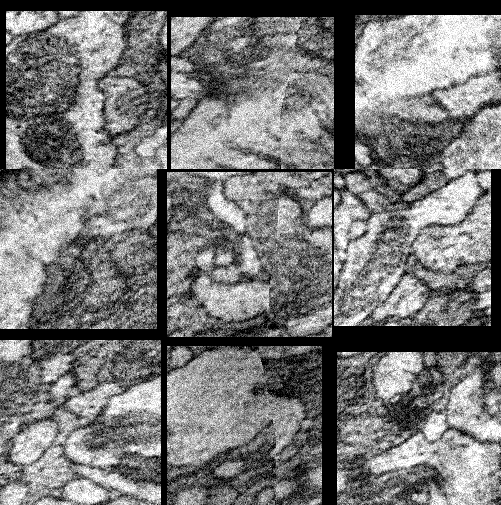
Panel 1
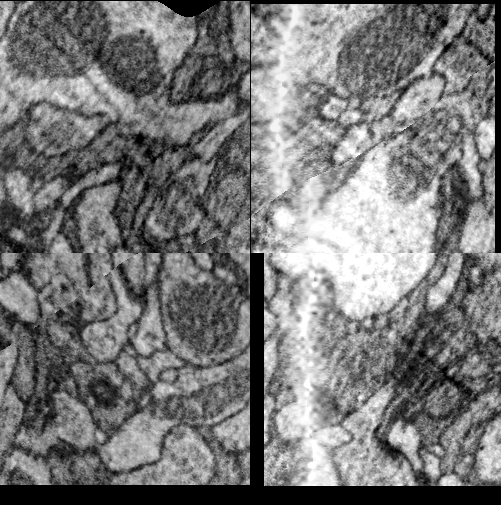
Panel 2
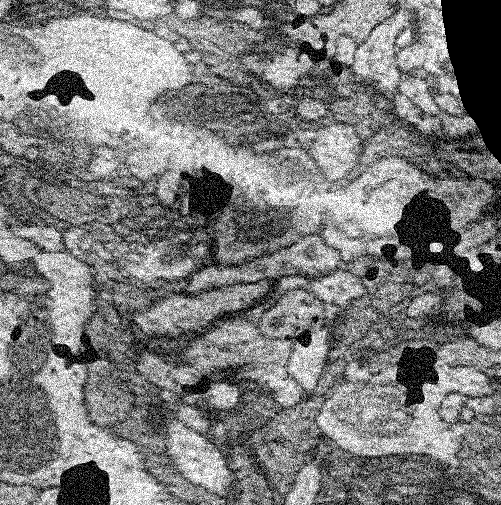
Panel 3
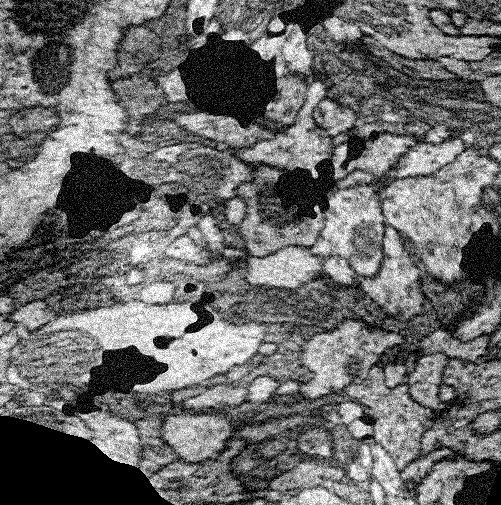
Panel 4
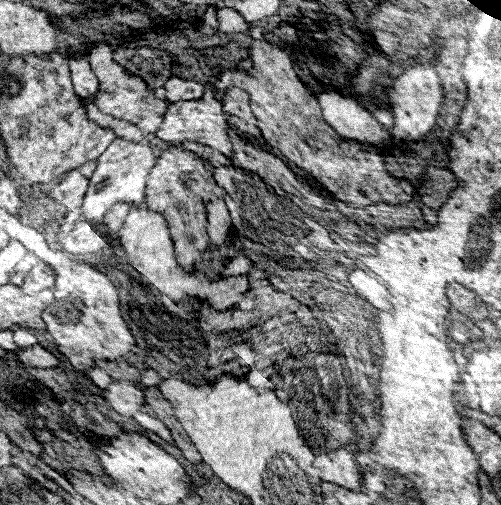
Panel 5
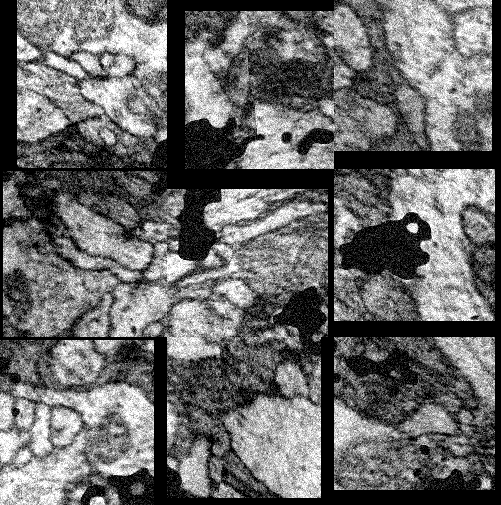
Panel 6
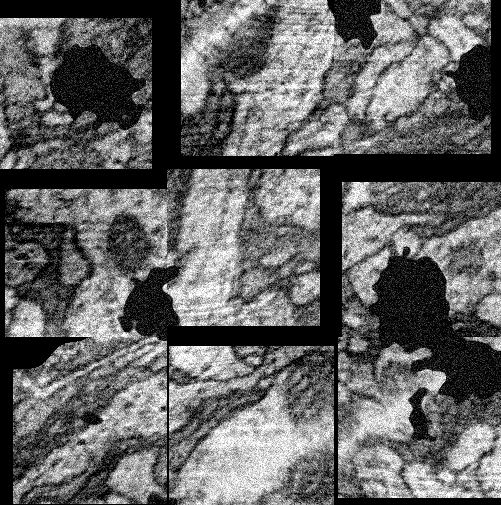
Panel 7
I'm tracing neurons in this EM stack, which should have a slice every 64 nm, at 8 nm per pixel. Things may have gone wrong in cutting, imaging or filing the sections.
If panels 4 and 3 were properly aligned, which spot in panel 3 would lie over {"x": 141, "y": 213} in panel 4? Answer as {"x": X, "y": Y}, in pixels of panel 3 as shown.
{"x": 99, "y": 202}

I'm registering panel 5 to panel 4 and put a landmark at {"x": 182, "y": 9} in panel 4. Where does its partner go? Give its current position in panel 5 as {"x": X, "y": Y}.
{"x": 434, "y": 131}

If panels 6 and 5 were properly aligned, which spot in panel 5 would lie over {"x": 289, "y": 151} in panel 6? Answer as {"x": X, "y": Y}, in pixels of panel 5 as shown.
{"x": 277, "y": 112}

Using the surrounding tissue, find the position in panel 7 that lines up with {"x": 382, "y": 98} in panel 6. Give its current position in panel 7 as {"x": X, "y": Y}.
{"x": 40, "y": 274}

